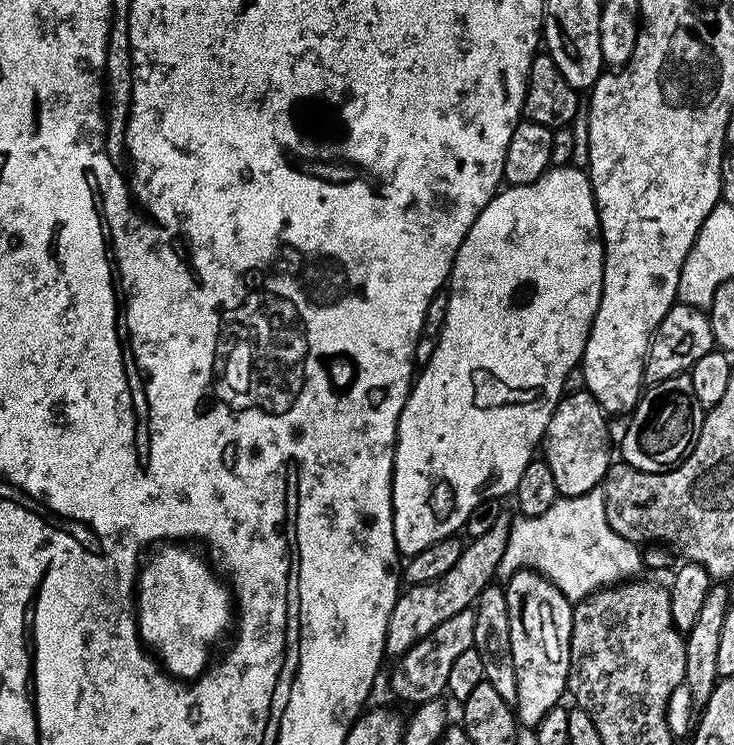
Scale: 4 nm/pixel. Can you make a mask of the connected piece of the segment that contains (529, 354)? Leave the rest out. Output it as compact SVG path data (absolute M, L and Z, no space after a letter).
M553 166L542 174L542 178L534 182L513 184L497 191L492 201L482 210L482 214L478 214L474 226L470 226L458 250L456 261L452 264L444 328L436 341L433 337L425 335L421 335L416 341L416 364L419 367L424 366L424 369L421 372L419 369L412 390L406 398L406 406L400 415L392 467L392 521L396 551L401 557L411 558L414 554L426 550L426 546L434 546L434 542L442 538L457 535L463 529L466 518L470 518L470 510L474 510L478 502L511 497L515 493L518 478L522 478L522 470L526 470L526 466L537 455L544 431L547 430L550 418L560 403L560 397L564 395L566 374L570 374L570 370L577 368L584 359L594 314L598 314L598 302L602 298L604 239L600 237L600 215L592 193L592 179L583 167L576 167Z

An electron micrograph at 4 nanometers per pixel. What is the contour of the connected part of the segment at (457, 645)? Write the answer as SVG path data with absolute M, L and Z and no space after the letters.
M475 607L453 614L442 622L442 626L430 630L426 638L414 642L406 654L402 654L395 661L392 668L392 692L400 700L405 700L411 706L419 706L431 700L440 700L445 695L450 678L450 669L454 661L462 653L472 648L474 642L474 622L476 621Z

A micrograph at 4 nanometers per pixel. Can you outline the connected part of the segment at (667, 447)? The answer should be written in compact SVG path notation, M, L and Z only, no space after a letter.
M691 375L671 376L662 382L645 387L640 401L627 417L628 429L620 440L623 463L639 472L663 472L679 465L691 449L705 409L694 398Z

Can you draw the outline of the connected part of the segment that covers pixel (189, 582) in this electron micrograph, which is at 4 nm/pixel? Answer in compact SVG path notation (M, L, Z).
M164 542L149 551L139 565L134 593L136 626L145 649L169 676L181 682L204 675L213 659L212 647L234 620L234 597L229 585L212 573L213 565L207 559L188 548L180 542Z

